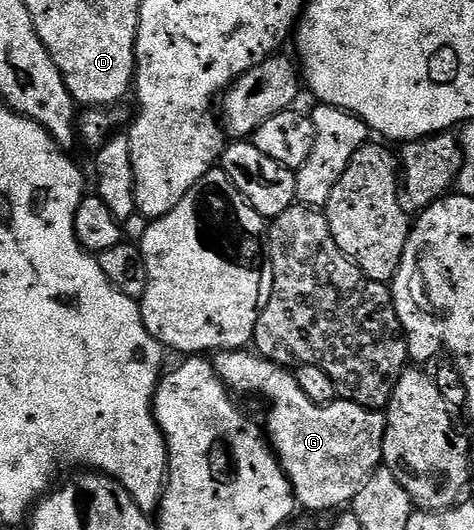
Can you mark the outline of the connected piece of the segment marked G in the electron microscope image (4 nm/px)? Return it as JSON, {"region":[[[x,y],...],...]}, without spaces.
{"region":[[[251,349],[237,351],[220,351],[214,356],[215,371],[223,379],[232,392],[256,391],[267,398],[267,407],[271,416],[265,422],[265,434],[270,442],[271,450],[283,466],[283,472],[289,477],[291,488],[295,494],[296,504],[307,511],[331,511],[334,507],[354,504],[357,493],[369,481],[374,471],[383,463],[383,442],[387,428],[387,416],[383,411],[371,411],[356,403],[336,401],[324,407],[309,401],[305,393],[301,393],[301,385],[297,385],[294,374],[278,363],[264,359],[262,355]]]}

